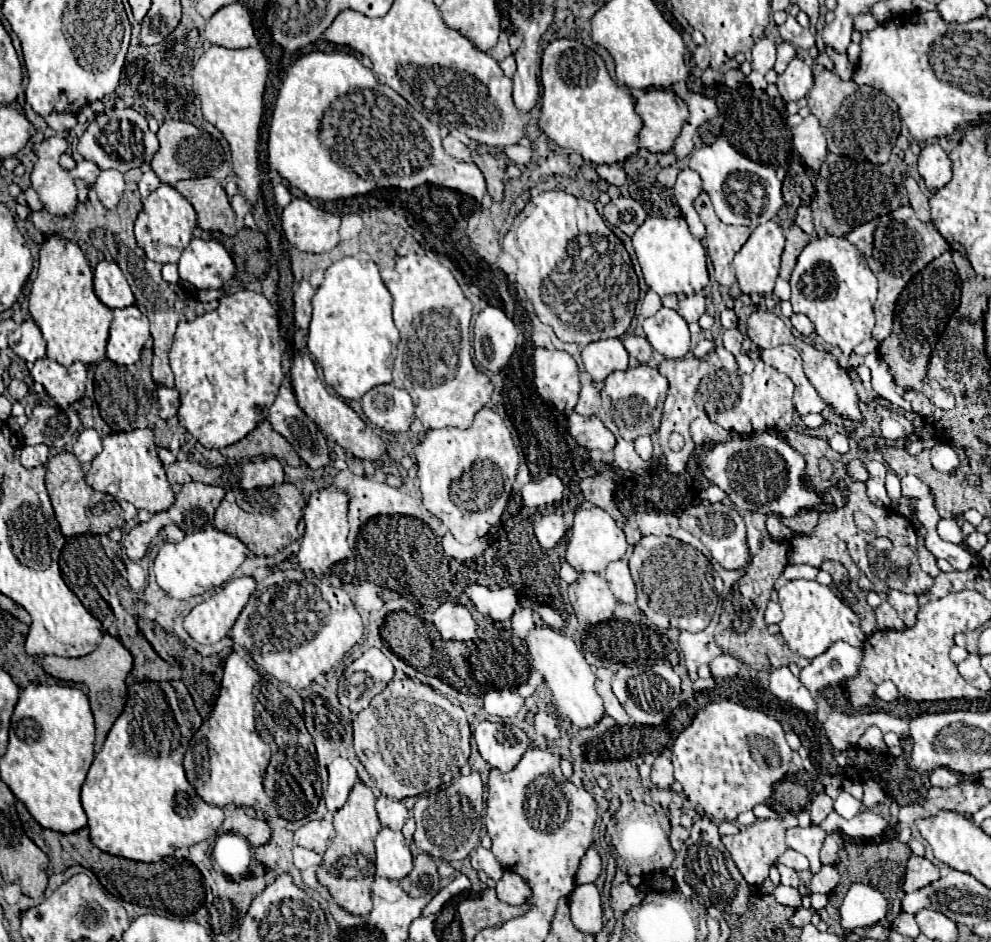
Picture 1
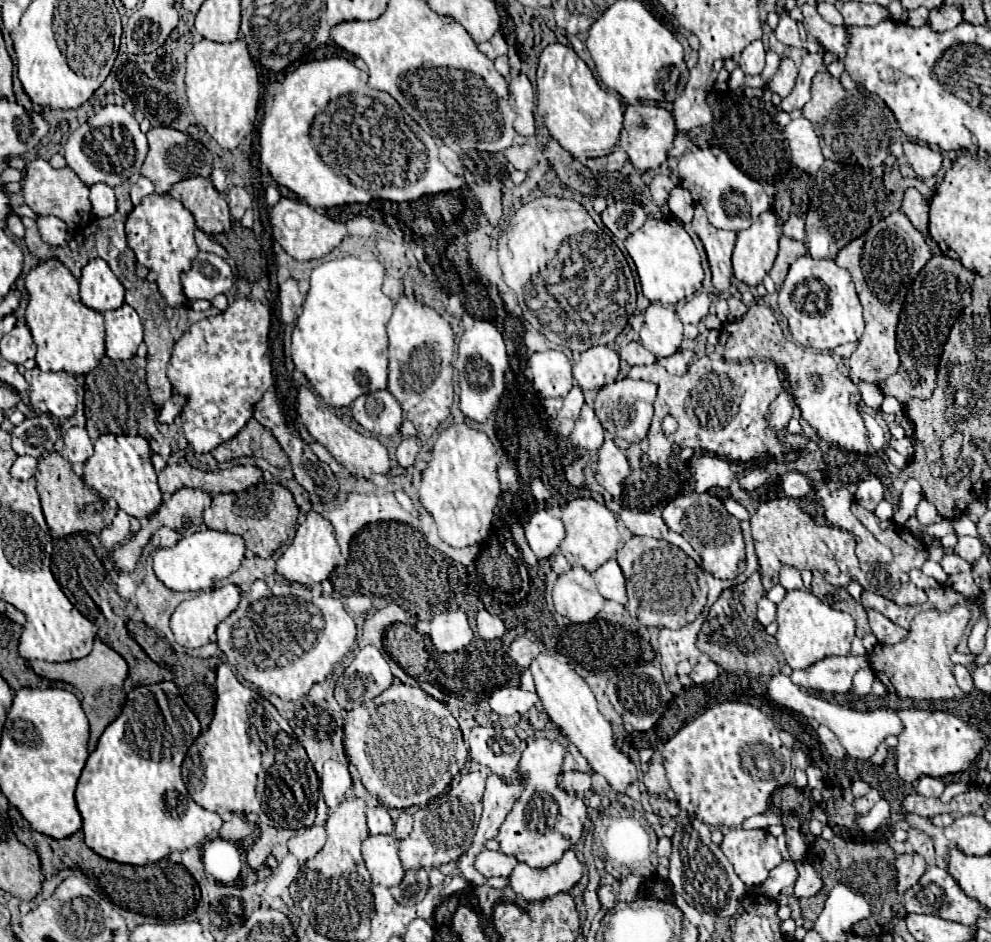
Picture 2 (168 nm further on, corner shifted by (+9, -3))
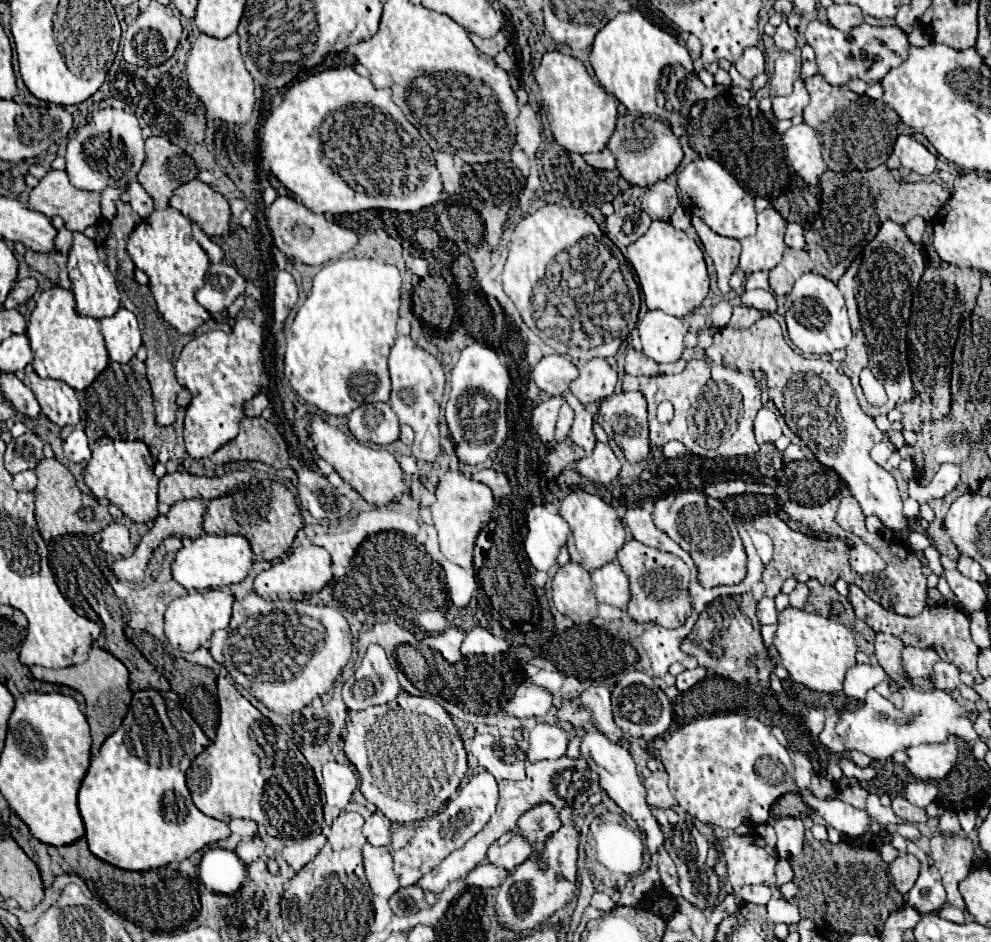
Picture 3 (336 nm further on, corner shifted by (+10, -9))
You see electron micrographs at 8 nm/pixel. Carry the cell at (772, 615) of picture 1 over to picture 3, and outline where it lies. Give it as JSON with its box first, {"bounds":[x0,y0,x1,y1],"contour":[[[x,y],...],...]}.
{"bounds":[758,597,778,625],"contour":[[[764,597],[764,599],[758,601],[758,619],[760,619],[762,625],[776,623],[776,619],[778,619],[778,611],[776,611],[776,607],[774,607],[774,599]]]}

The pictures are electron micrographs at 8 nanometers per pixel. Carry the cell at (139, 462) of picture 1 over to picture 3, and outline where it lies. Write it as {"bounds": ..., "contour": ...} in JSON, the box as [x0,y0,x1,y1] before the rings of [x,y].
{"bounds":[84,441,158,523],"contour":[[[96,441],[92,445],[92,459],[84,469],[84,483],[94,497],[108,499],[134,523],[146,523],[158,517],[158,477],[154,475],[154,459],[142,441]]]}

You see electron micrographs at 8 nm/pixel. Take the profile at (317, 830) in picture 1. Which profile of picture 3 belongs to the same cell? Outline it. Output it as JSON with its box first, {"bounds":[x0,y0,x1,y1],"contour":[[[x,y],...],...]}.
{"bounds":[282,833,326,871],"contour":[[[310,833],[305,838],[289,842],[282,855],[294,871],[300,871],[308,861],[312,861],[320,853],[325,843],[326,837],[322,833]]]}

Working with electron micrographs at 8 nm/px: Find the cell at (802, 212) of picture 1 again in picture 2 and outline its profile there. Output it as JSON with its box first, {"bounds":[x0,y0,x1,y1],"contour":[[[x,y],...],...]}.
{"bounds":[783,215,805,241],"contour":[[[791,215],[785,223],[783,223],[783,235],[789,237],[789,239],[795,239],[795,241],[803,241],[805,239],[805,219],[803,217],[797,217],[797,215]]]}

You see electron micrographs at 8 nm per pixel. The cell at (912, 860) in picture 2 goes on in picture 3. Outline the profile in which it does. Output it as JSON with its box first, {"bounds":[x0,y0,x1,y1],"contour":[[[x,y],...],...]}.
{"bounds":[888,853,920,895],"contour":[[[910,853],[900,855],[898,859],[894,859],[890,863],[888,873],[890,873],[890,879],[896,885],[896,889],[902,895],[906,895],[912,889],[912,885],[916,883],[916,877],[920,873],[920,861],[914,855],[910,855]]]}

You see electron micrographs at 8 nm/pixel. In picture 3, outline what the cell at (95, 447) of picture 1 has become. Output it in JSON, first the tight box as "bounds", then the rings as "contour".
{"bounds":[64,429,90,463],"contour":[[[74,429],[64,441],[64,457],[74,463],[86,463],[90,459],[90,447],[84,429]]]}

